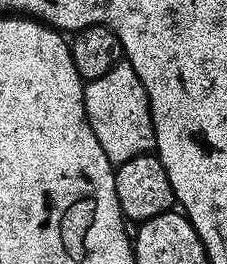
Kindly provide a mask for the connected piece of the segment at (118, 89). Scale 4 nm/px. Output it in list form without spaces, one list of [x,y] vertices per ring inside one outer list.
[[[119,62],[112,72],[85,83],[85,87],[84,104],[88,124],[92,124],[92,132],[96,132],[96,140],[100,140],[100,148],[104,148],[110,162],[126,162],[154,150],[150,101],[144,92],[144,84],[140,84],[140,76],[136,76],[129,62]]]

